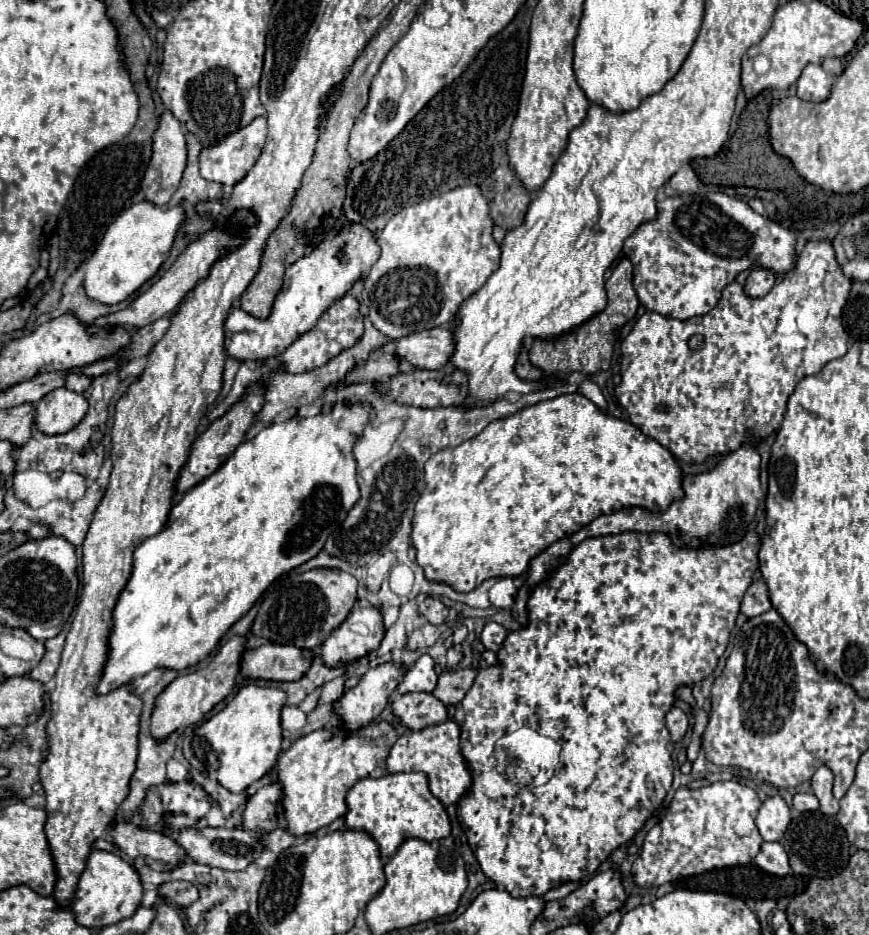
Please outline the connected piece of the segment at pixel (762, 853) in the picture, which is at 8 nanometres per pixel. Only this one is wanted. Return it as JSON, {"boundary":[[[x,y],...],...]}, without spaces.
{"boundary":[[[763,843],[757,857],[755,857],[755,863],[763,871],[767,871],[775,877],[785,877],[791,873],[787,853],[783,851],[783,847],[779,843]]]}

